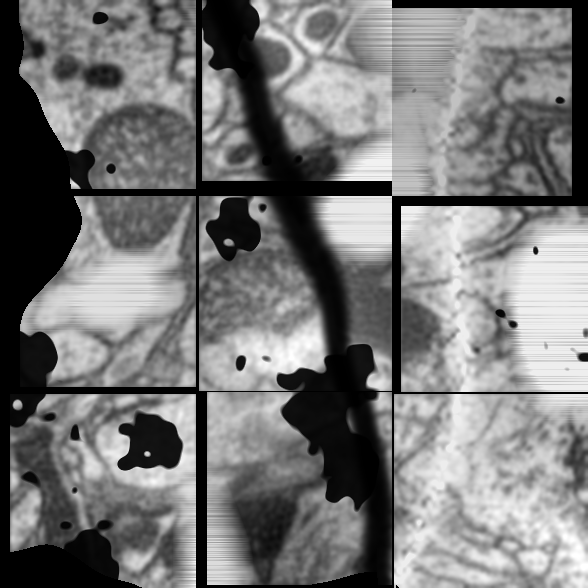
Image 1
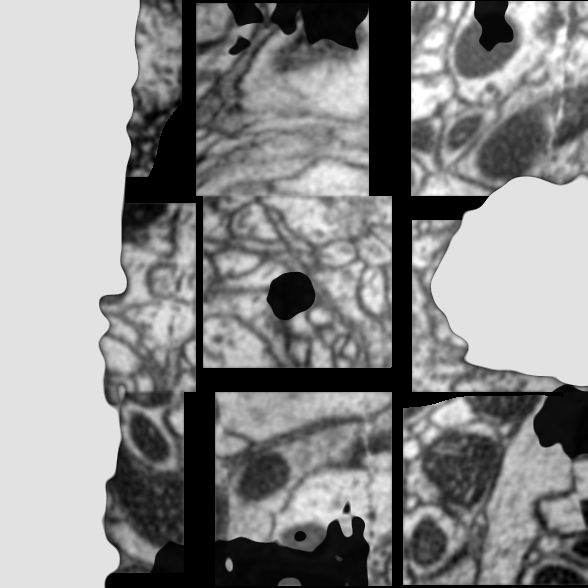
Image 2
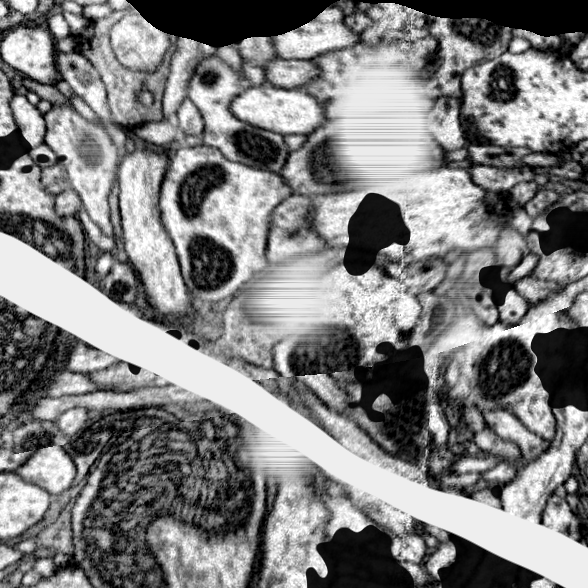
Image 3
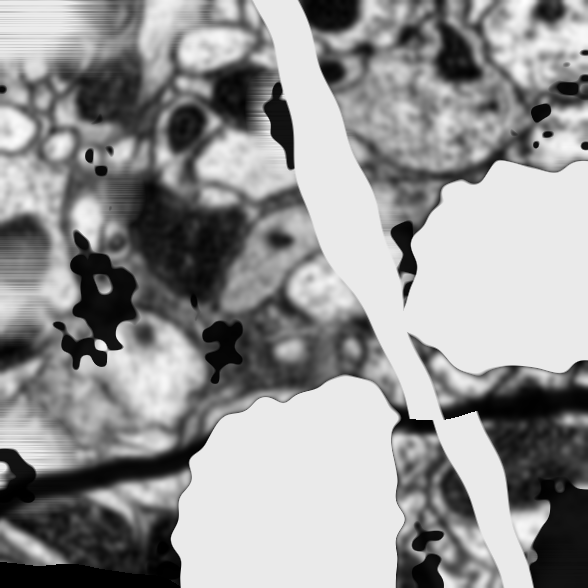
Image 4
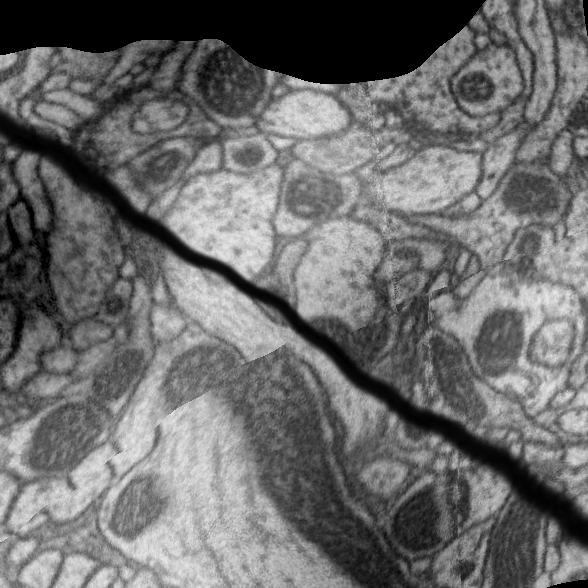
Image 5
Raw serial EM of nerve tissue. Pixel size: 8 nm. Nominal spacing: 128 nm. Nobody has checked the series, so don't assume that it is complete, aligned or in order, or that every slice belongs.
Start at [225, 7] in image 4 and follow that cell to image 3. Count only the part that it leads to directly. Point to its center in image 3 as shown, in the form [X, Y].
[288, 74]

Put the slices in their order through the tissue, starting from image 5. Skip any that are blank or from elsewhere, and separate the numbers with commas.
5, 3, 1, 2, 4

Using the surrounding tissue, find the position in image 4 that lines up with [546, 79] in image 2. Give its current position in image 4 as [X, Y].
[395, 53]

